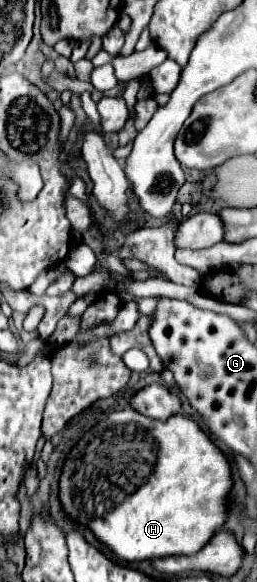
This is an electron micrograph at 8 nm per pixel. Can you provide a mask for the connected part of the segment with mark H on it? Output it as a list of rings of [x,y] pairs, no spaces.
[[[123,409],[123,411],[109,413],[103,421],[99,421],[91,431],[87,431],[79,439],[79,443],[71,449],[71,453],[67,455],[63,463],[63,475],[61,475],[59,485],[61,485],[63,509],[73,521],[87,525],[95,533],[95,537],[103,541],[103,545],[107,545],[119,559],[143,561],[143,559],[161,559],[161,557],[171,557],[171,555],[187,555],[187,553],[197,553],[199,549],[203,549],[211,541],[215,531],[219,531],[229,517],[229,497],[235,483],[233,483],[231,463],[227,455],[205,435],[205,431],[191,417],[173,415],[169,417],[169,421],[163,423],[163,421],[153,421],[149,417],[143,417],[135,409]]]

